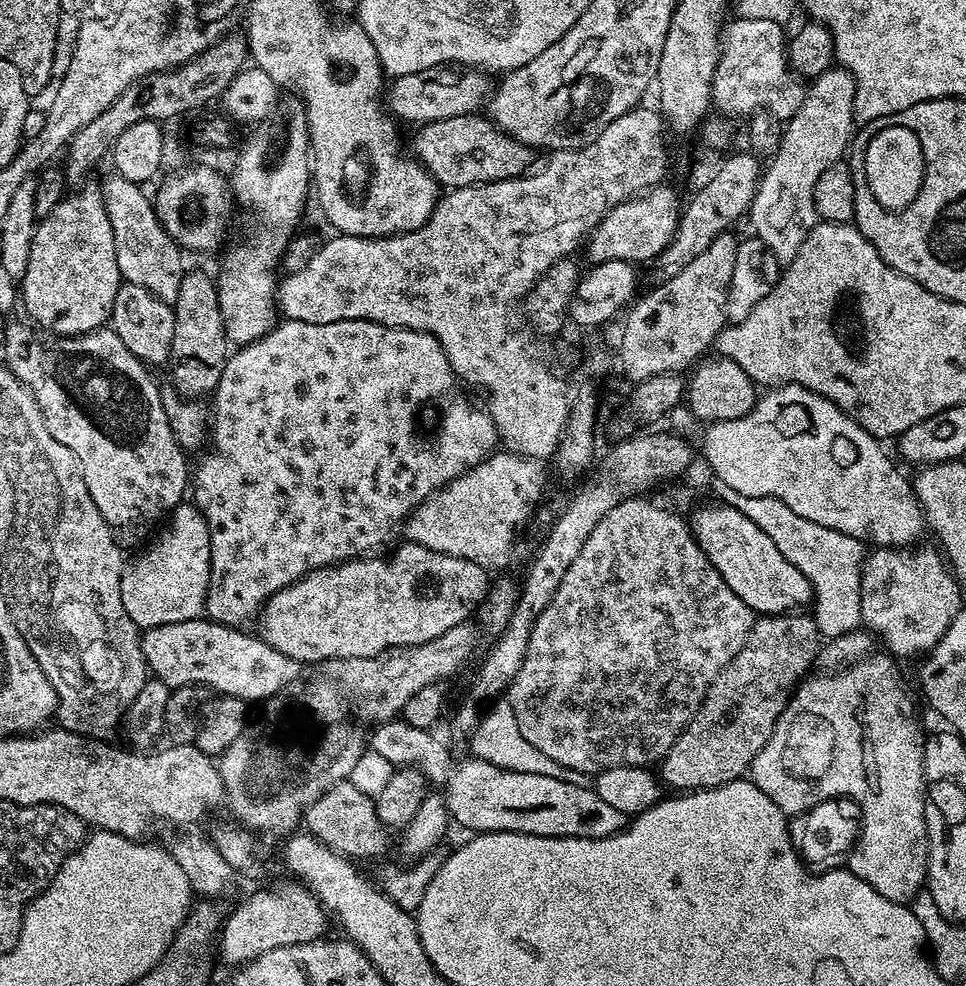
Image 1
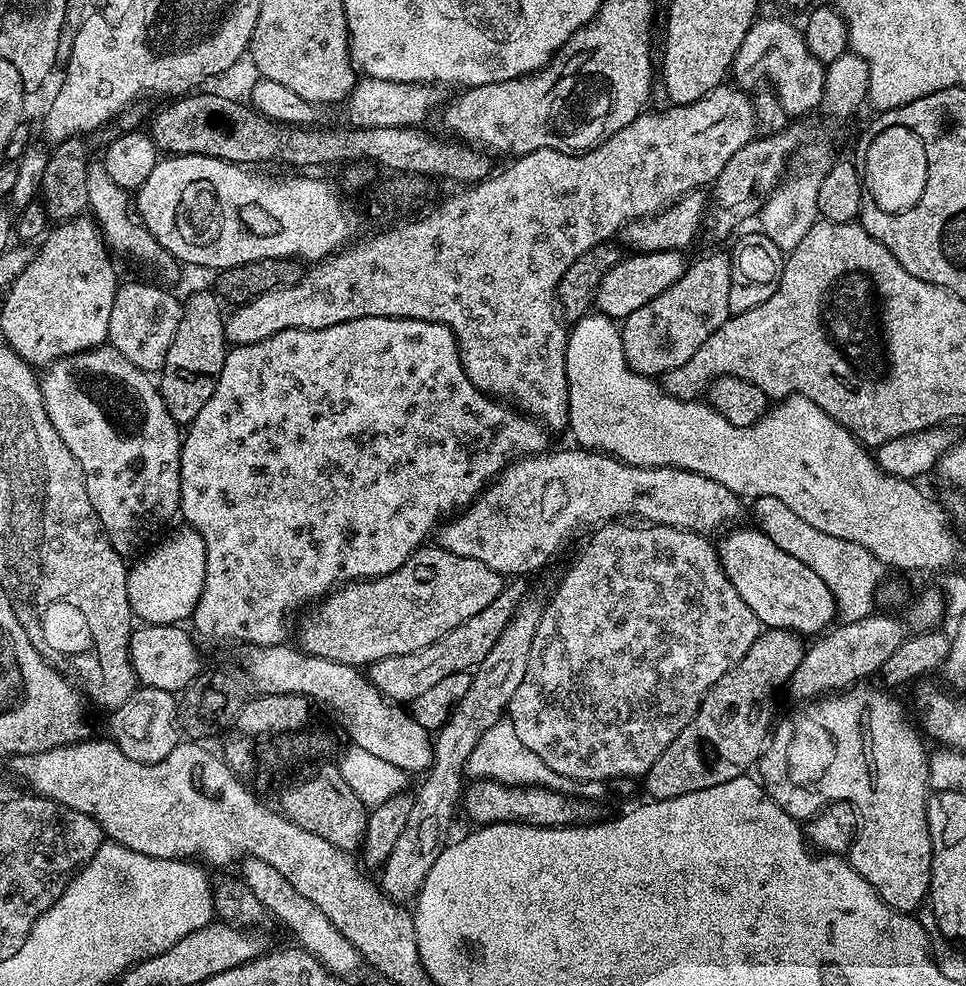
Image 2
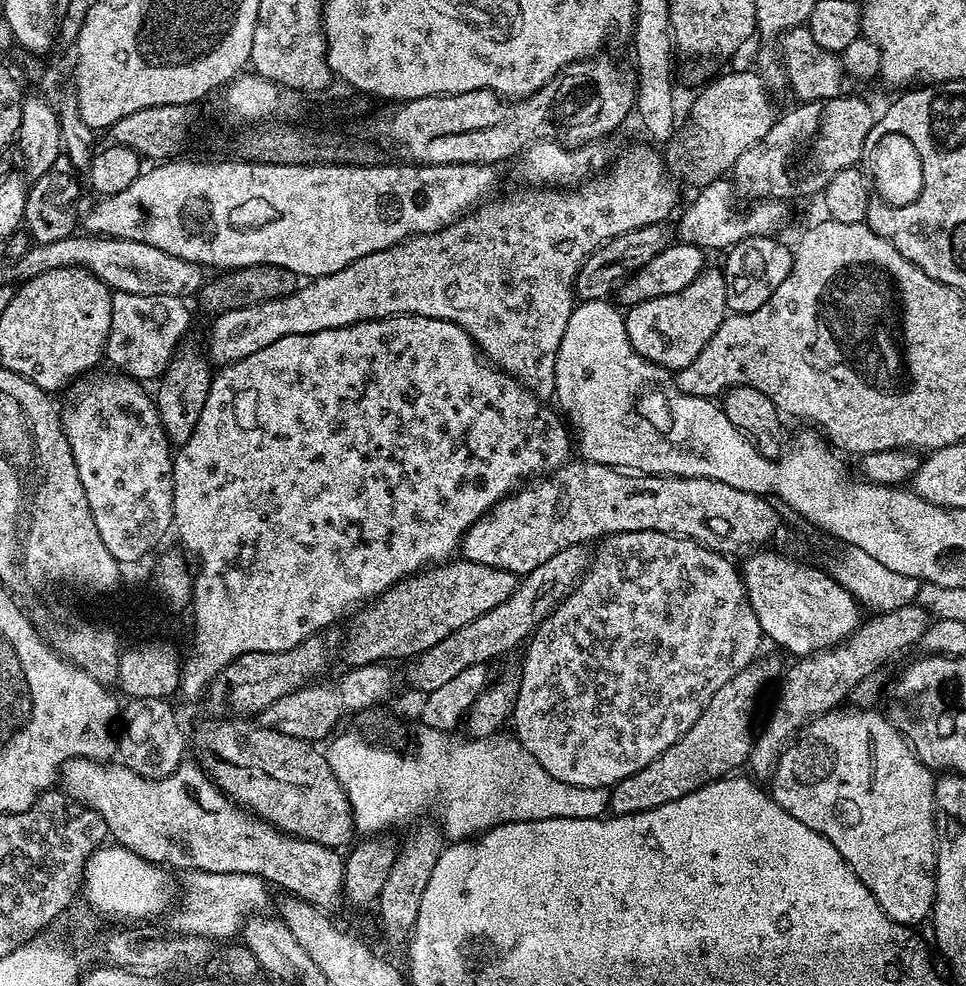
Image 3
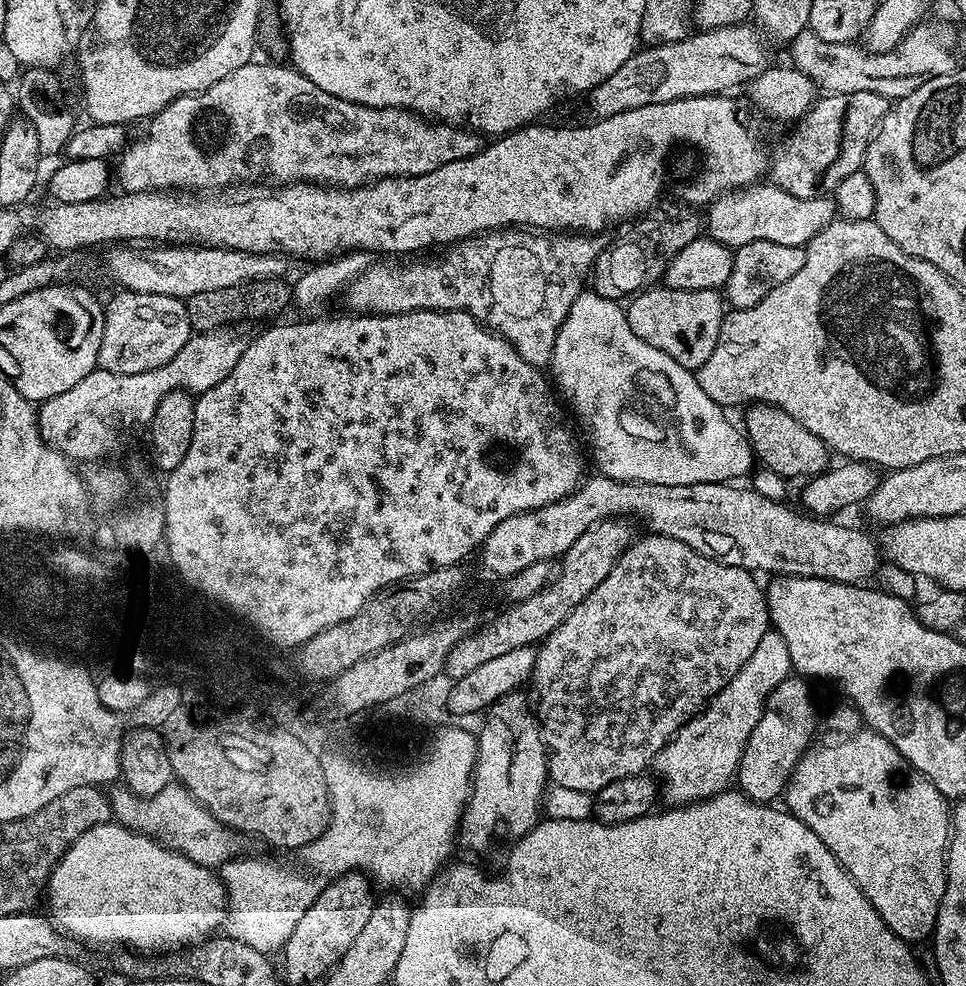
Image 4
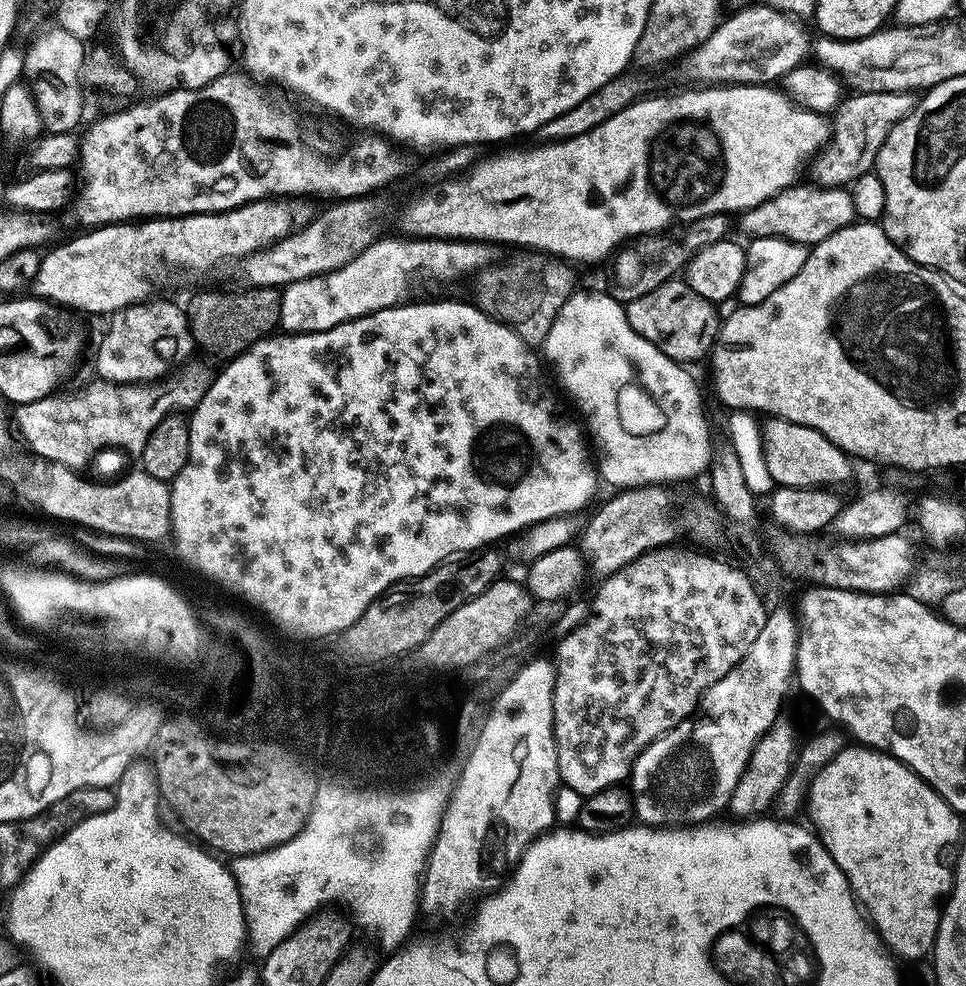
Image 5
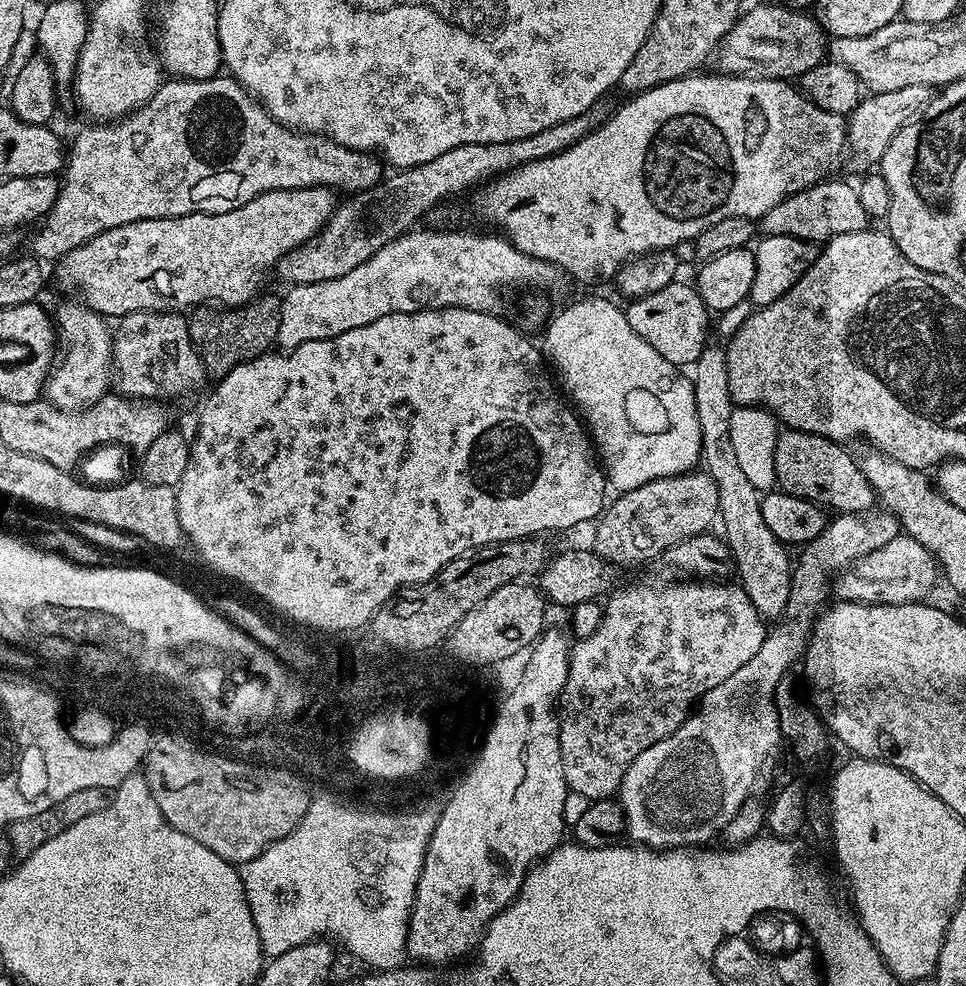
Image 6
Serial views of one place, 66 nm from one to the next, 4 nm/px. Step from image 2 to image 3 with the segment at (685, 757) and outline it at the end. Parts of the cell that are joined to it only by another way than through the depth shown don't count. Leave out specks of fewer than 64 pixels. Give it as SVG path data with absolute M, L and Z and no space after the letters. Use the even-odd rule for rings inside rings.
M760 658L749 664L743 672L730 678L730 682L726 682L726 686L722 686L722 690L718 690L718 694L714 694L714 698L704 708L698 722L694 722L694 726L690 726L690 730L685 736L680 738L678 742L671 744L661 756L654 758L654 762L650 762L650 766L638 770L638 774L634 774L630 778L622 778L622 782L612 785L608 793L608 806L611 815L626 816L638 814L642 810L654 810L658 806L666 806L666 802L682 798L686 794L698 790L702 785L709 784L712 780L727 777L729 774L740 770L740 767L743 769L748 763L749 754L752 753L752 741L754 739L752 715L756 712L756 699L759 698L760 691L772 679L775 681L781 672L782 664L780 668L778 661Z

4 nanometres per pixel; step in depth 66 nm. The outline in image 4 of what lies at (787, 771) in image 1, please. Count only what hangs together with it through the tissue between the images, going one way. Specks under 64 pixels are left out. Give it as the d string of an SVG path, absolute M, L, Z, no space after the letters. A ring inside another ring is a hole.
M863 730L854 735L854 738L842 742L838 746L820 744L809 747L808 751L804 753L804 757L796 763L792 777L788 779L788 787L784 790L782 800L787 811L798 817L806 826L810 826L810 830L814 830L814 834L818 834L818 838L822 838L822 842L826 842L830 854L836 856L836 861L843 866L844 871L850 874L850 878L860 887L862 894L866 894L866 898L872 903L874 910L878 910L882 922L886 922L886 926L890 926L890 930L896 937L909 942L924 939L927 941L935 933L938 910L944 900L944 887L948 881L946 853L950 839L950 804L945 793L939 792L929 777L911 767L903 754L885 736L879 736L875 730Z

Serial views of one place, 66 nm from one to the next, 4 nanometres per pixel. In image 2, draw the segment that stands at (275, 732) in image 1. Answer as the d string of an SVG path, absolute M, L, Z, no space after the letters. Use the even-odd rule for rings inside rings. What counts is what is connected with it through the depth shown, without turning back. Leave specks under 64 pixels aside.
M509 583L502 590L502 594L498 594L498 598L494 598L494 602L486 606L486 610L462 622L462 626L454 626L454 630L438 638L438 642L422 650L414 650L414 654L398 654L382 658L377 664L371 665L370 681L376 687L377 693L392 702L411 702L414 698L418 698L418 694L423 694L427 688L435 686L441 678L450 678L450 674L475 669L480 660L486 658L486 654L490 654L494 642L502 638L502 630L506 630L514 610L524 599L526 589L520 584L523 583Z

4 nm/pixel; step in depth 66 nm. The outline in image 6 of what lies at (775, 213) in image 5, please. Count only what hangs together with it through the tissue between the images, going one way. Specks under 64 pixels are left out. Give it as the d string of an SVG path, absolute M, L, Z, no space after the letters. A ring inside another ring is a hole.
M821 179L803 188L800 192L786 197L764 216L759 217L758 228L764 236L793 236L809 242L827 242L838 234L854 234L869 227L870 217L858 202L855 187L844 180Z

